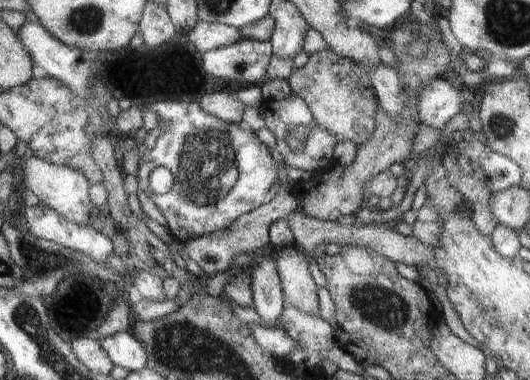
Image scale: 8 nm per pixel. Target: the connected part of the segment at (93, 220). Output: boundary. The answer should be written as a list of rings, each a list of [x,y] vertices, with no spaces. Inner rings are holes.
[[[30,152],[21,164],[23,170],[23,184],[27,186],[27,190],[31,190],[41,203],[45,203],[49,208],[56,210],[62,217],[68,218],[70,221],[76,222],[83,226],[92,226],[100,233],[107,235],[111,240],[117,237],[118,226],[112,216],[99,211],[89,198],[89,179],[81,172],[73,170],[68,166],[59,166],[51,164],[51,162],[43,160]]]

